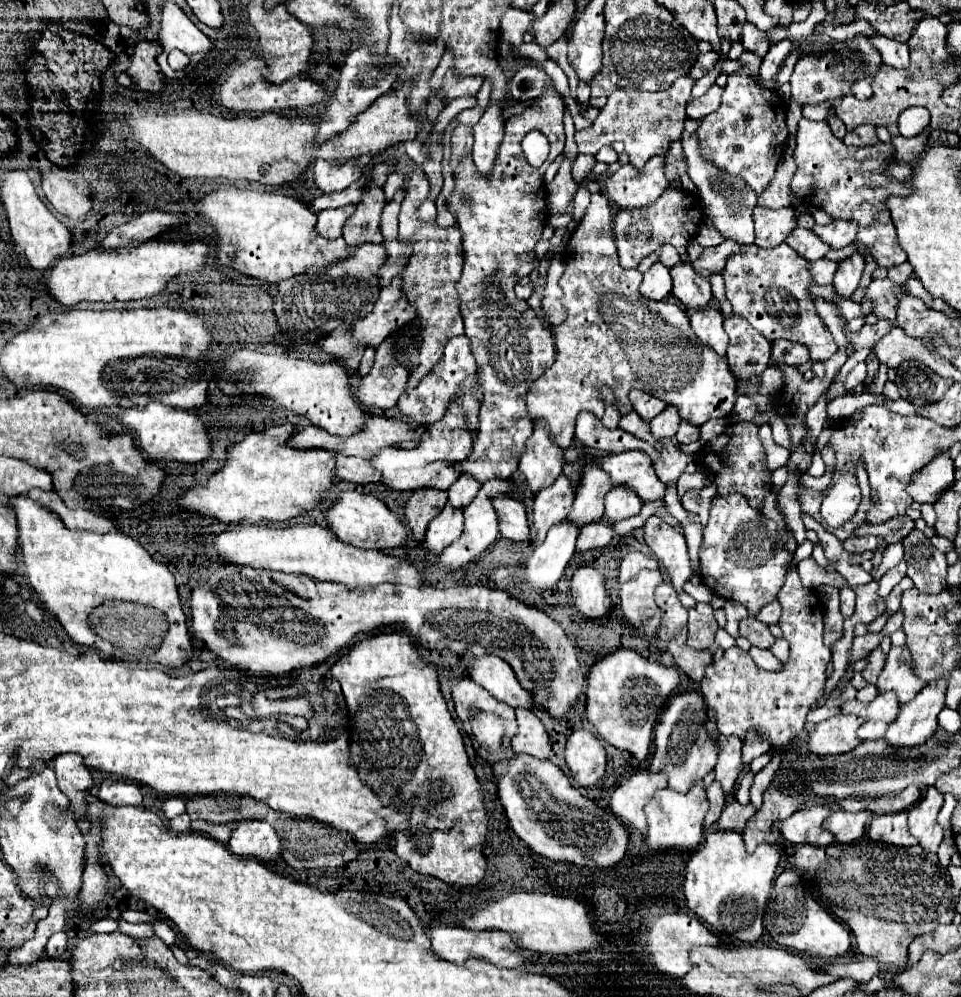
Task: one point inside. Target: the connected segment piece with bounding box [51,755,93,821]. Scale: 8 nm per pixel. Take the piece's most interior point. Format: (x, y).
(74, 779)

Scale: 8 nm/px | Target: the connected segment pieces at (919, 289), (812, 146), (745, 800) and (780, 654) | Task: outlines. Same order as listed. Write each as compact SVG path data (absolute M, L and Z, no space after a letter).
M911 277L911 279L909 279L905 285L907 285L907 289L909 289L909 291L911 291L915 297L919 297L921 301L925 302L928 308L931 308L930 304L933 302L932 295L929 293L929 291L927 291L927 289L925 289L925 287L923 287L923 285L921 285L921 281L919 281L919 279Z
M801 119L797 129L797 147L793 159L797 171L791 179L791 191L817 209L823 209L835 219L853 219L859 223L855 245L865 245L877 259L879 267L895 267L907 261L905 251L897 243L895 227L885 201L893 197L907 197L913 193L907 181L897 181L887 173L895 149L891 143L877 143L871 147L847 147L837 139L827 121Z
M746 774L741 780L741 784L736 792L735 798L741 805L747 805L750 802L750 788L753 784L754 775Z
M776 638L775 643L771 646L770 651L782 663L786 663L789 658L789 644L785 638Z

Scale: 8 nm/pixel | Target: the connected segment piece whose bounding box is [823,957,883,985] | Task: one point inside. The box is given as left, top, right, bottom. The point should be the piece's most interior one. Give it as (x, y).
(861, 971)

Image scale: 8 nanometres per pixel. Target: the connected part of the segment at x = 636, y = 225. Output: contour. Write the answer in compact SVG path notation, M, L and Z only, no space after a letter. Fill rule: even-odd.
M665 189L663 195L653 205L645 205L641 209L619 211L615 217L615 243L617 243L621 265L625 269L637 267L641 263L641 259L647 257L649 253L653 253L661 243L675 245L677 251L681 253L683 261L689 261L687 245L697 235L697 229L701 225L701 215L705 219L699 195L683 191L683 189L681 191Z

